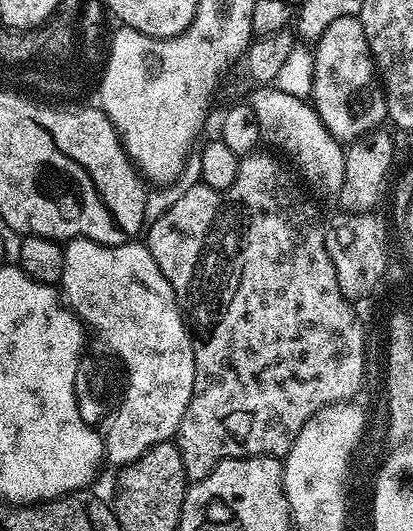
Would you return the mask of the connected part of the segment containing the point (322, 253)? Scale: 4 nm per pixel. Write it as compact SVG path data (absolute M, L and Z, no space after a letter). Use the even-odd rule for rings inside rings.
M255 150L239 159L236 182L232 182L232 186L224 190L212 190L212 186L203 183L192 186L181 195L181 199L177 199L168 207L160 218L150 222L144 232L145 246L152 258L156 258L156 266L160 266L164 278L168 278L176 294L178 308L182 311L182 318L188 325L194 345L194 397L188 402L188 410L184 410L184 418L180 422L176 437L186 478L190 482L204 479L221 460L237 460L239 456L286 457L304 422L308 422L312 414L316 414L321 408L329 407L330 404L353 401L357 397L354 395L362 388L362 379L366 376L366 333L352 332L346 316L338 316L338 306L343 303L338 302L338 296L342 291L340 282L336 282L336 266L332 266L332 258L328 254L324 216L322 220L321 210L310 201L311 193L303 187L299 177L289 167L286 169L277 155L262 151ZM340 318L346 324L344 336L338 334Z

